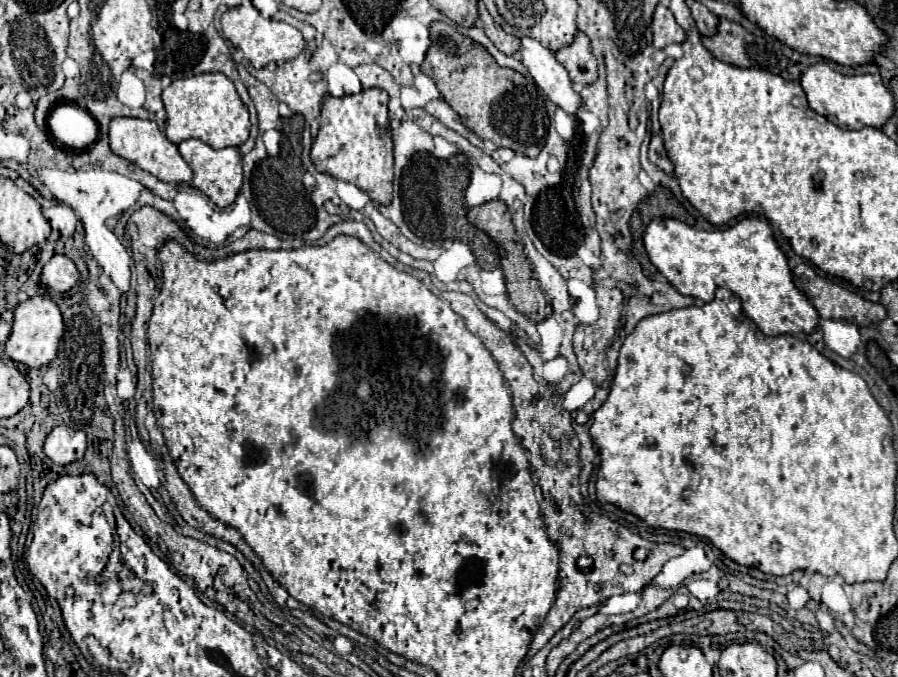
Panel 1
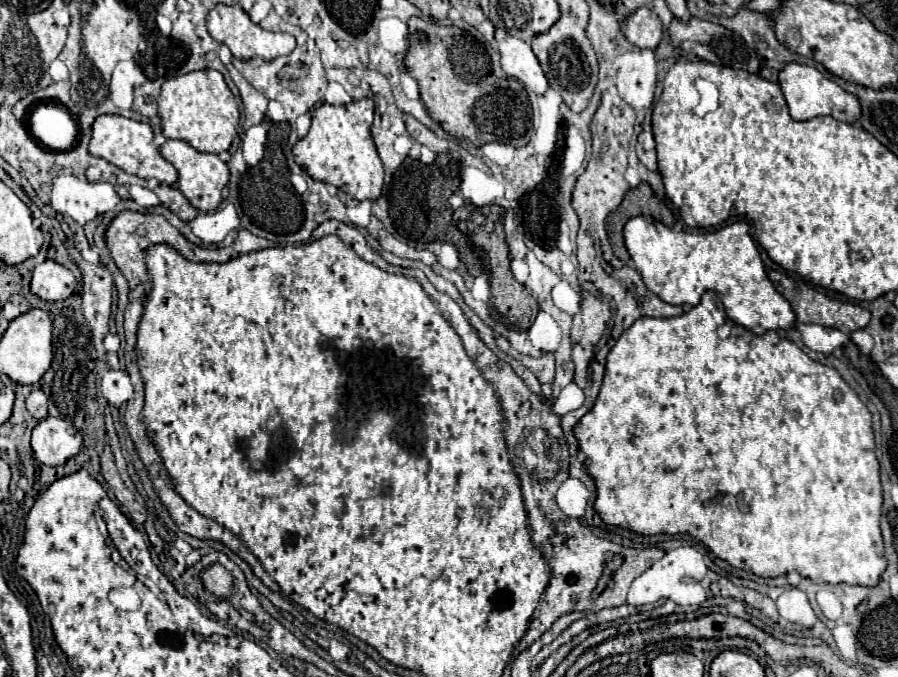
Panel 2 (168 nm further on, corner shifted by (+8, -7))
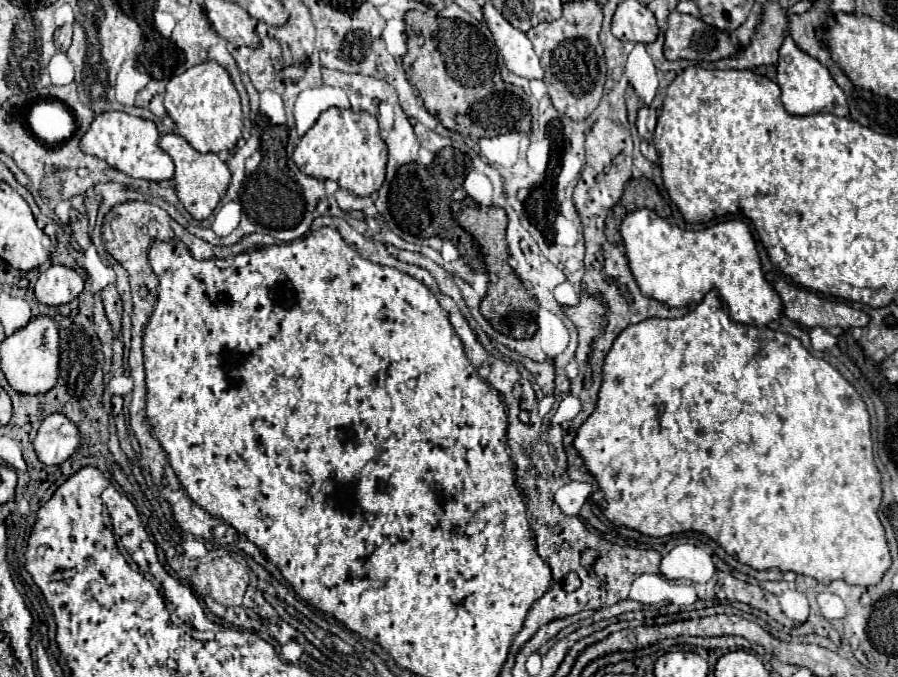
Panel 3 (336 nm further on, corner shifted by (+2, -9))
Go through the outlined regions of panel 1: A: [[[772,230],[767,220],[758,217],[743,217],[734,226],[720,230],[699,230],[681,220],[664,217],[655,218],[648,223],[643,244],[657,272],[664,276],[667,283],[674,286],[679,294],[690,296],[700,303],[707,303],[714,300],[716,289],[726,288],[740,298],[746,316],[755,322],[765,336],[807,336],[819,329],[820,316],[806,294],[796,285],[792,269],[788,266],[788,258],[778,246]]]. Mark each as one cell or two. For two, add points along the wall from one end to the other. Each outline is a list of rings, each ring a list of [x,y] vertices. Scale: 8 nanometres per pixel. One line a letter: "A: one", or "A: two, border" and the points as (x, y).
A: one

